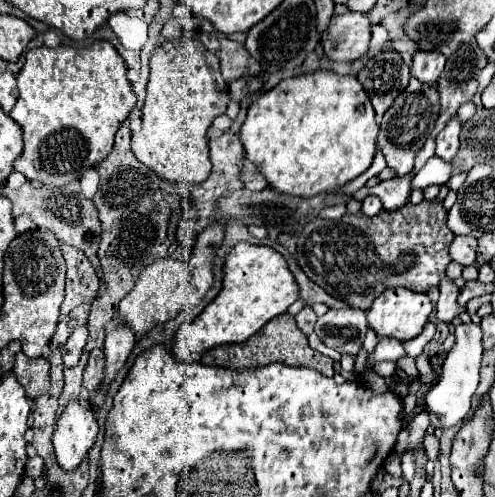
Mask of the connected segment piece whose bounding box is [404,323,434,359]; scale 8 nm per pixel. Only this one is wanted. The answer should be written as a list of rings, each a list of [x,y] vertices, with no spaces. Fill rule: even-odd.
[[[428,323],[428,325],[432,325],[432,331],[428,331],[428,327],[426,327],[426,331],[422,331],[420,335],[416,335],[414,339],[404,341],[404,351],[406,351],[406,355],[410,355],[410,357],[416,359],[416,357],[422,353],[424,345],[434,337],[434,323]]]

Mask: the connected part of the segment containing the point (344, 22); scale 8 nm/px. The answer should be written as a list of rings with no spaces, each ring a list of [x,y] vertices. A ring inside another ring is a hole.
[[[348,11],[334,15],[322,33],[324,53],[334,61],[354,61],[368,51],[370,21],[364,13]]]

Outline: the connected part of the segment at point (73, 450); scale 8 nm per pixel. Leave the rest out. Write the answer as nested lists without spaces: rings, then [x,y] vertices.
[[[78,399],[68,401],[56,421],[56,431],[52,437],[60,467],[66,471],[76,469],[96,443],[96,435],[96,409],[92,405],[80,405]]]

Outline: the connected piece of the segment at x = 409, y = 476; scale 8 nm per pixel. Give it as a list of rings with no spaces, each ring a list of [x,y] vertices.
[[[404,453],[404,455],[402,455],[402,477],[404,477],[406,481],[412,481],[414,475],[416,475],[416,471],[414,471],[412,453]]]

